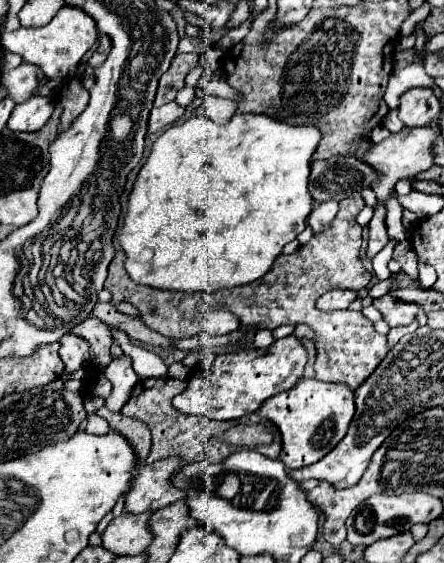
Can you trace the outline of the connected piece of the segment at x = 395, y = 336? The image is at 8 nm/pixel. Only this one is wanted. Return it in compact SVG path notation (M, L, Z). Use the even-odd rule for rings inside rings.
M417 320L413 322L413 324L409 324L409 326L403 326L403 328L397 328L397 330L389 330L389 334L387 334L387 342L389 342L389 350L401 340L401 336L405 336L405 334L409 334L409 332L413 332L415 328L417 328L419 324L417 324Z

